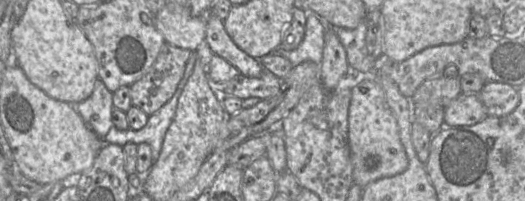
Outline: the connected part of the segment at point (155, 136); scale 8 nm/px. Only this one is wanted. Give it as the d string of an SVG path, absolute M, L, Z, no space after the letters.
M192 52L174 95L158 111L149 116L147 124L142 129L133 130L129 128L127 130L119 130L113 125L103 138L104 142L106 144L117 144L122 147L128 143L136 145L147 143L151 147L154 164L160 155L166 132L175 117L179 97L193 72L196 60L197 53Z

